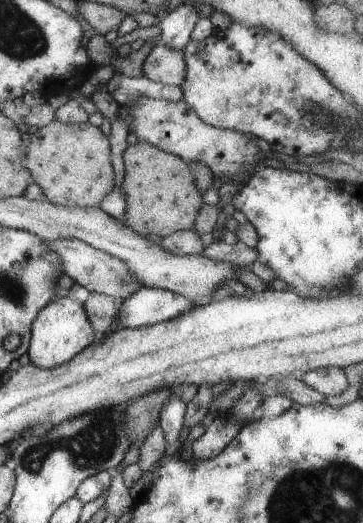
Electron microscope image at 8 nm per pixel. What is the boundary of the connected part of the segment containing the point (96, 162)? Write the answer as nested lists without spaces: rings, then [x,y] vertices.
[[[54,120],[31,135],[23,165],[33,182],[43,189],[43,195],[47,193],[51,203],[93,208],[115,188],[109,141],[100,127],[89,122],[65,124]]]

